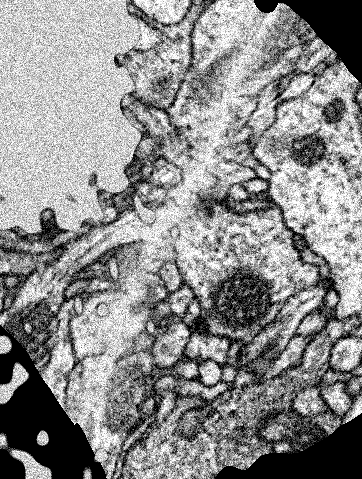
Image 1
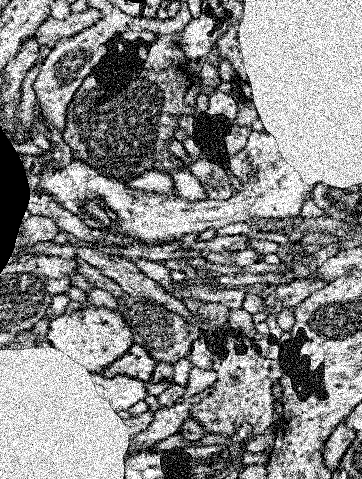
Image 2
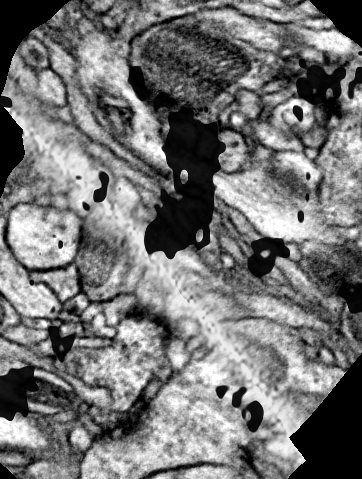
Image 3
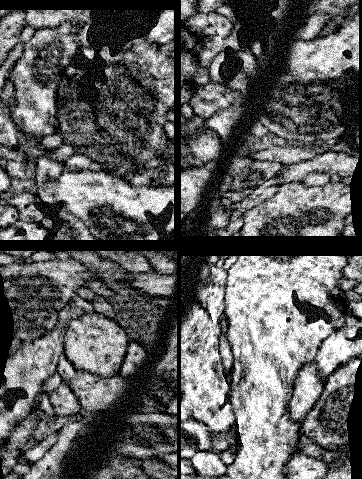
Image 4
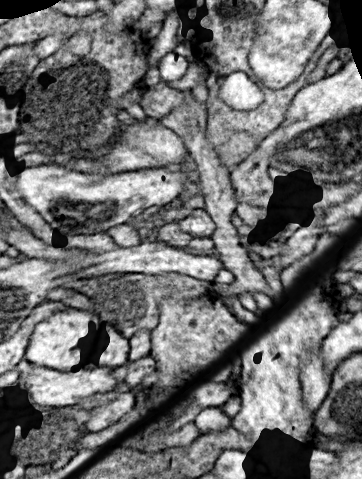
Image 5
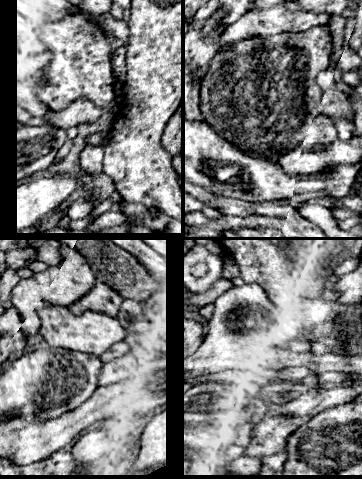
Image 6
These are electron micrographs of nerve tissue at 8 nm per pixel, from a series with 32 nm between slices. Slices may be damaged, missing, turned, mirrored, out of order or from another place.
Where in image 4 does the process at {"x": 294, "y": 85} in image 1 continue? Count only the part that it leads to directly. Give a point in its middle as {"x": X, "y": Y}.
{"x": 317, "y": 180}

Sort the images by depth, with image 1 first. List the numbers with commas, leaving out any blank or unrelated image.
1, 5, 4, 2, 3, 6

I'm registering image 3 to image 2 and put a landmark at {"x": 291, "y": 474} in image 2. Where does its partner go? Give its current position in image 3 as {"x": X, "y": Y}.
{"x": 107, "y": 467}

